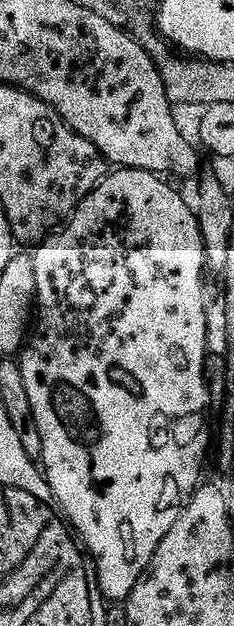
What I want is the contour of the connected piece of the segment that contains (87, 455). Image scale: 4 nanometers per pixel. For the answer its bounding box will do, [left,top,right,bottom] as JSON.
[19,168,211,602]

